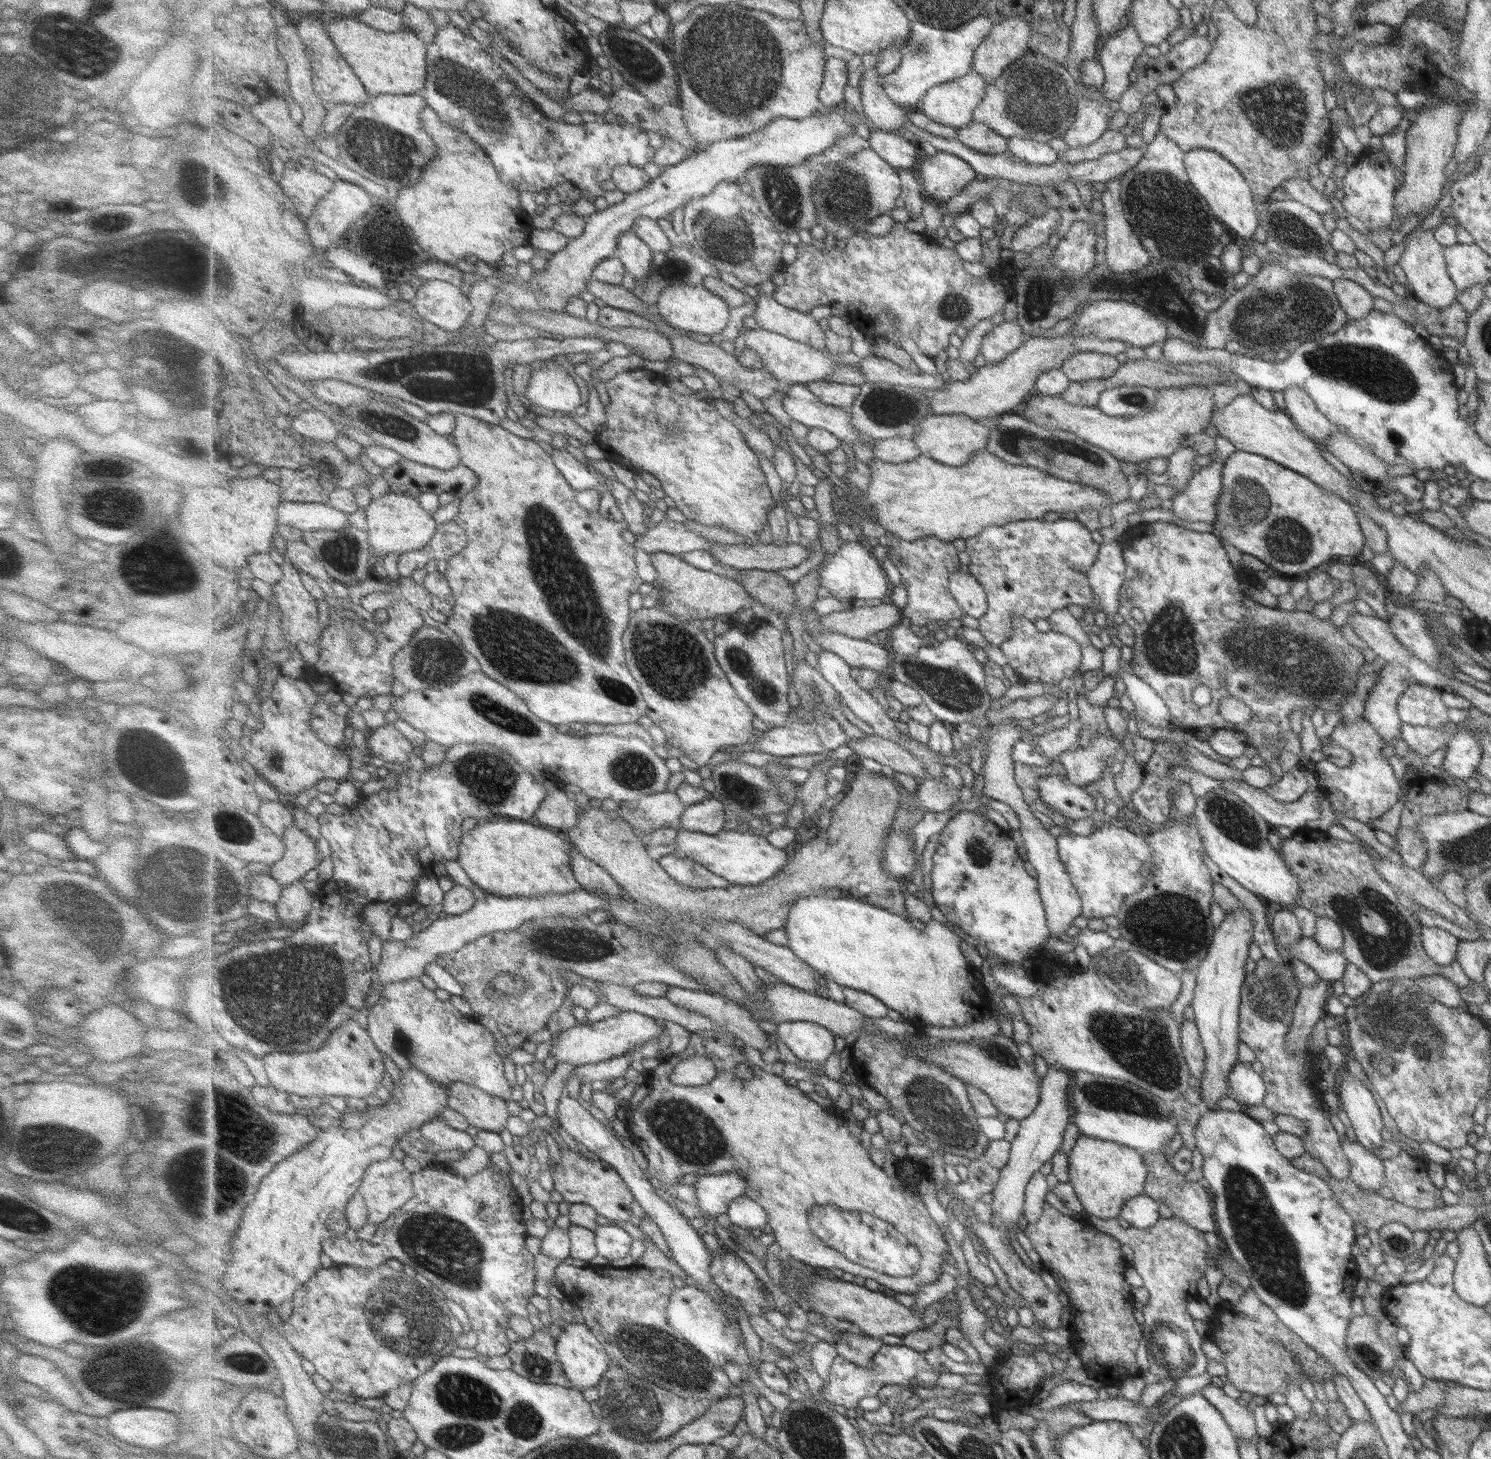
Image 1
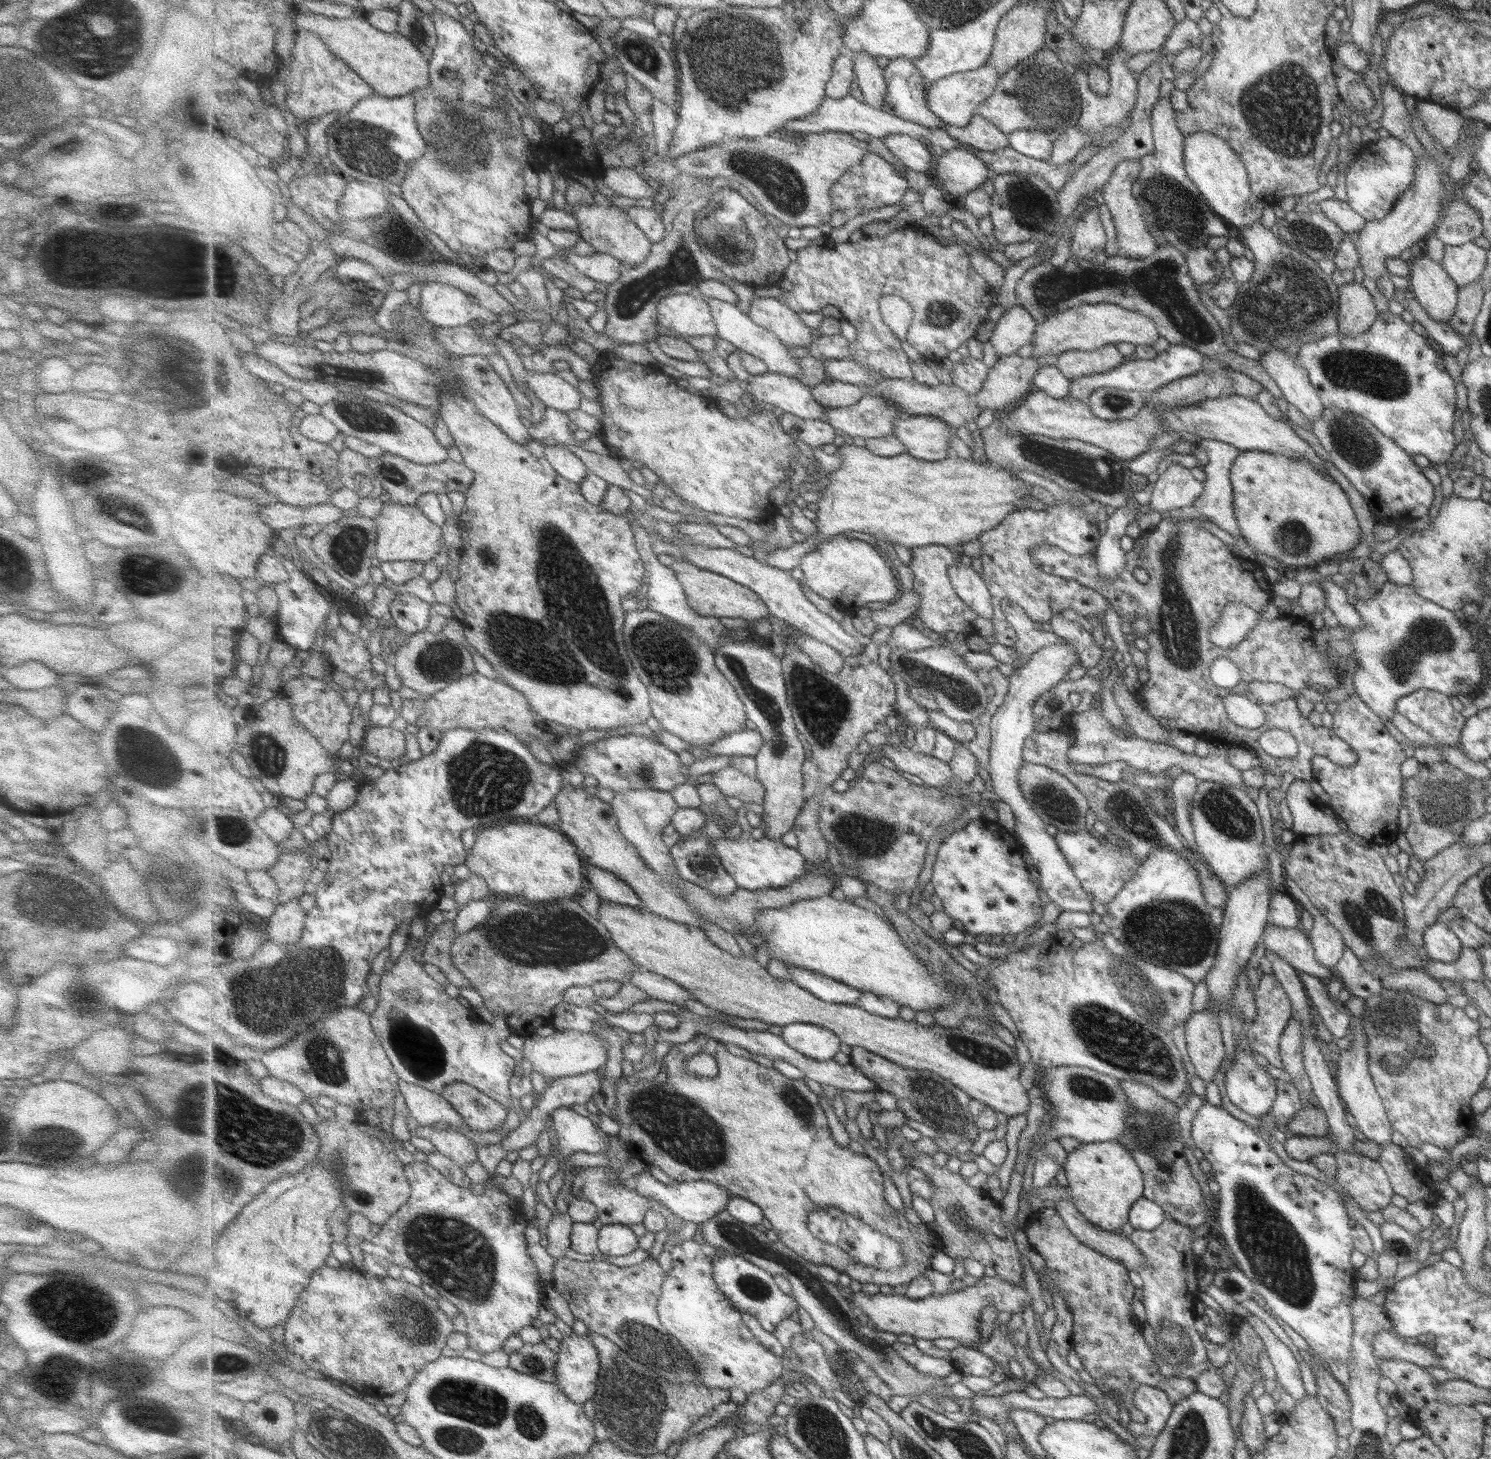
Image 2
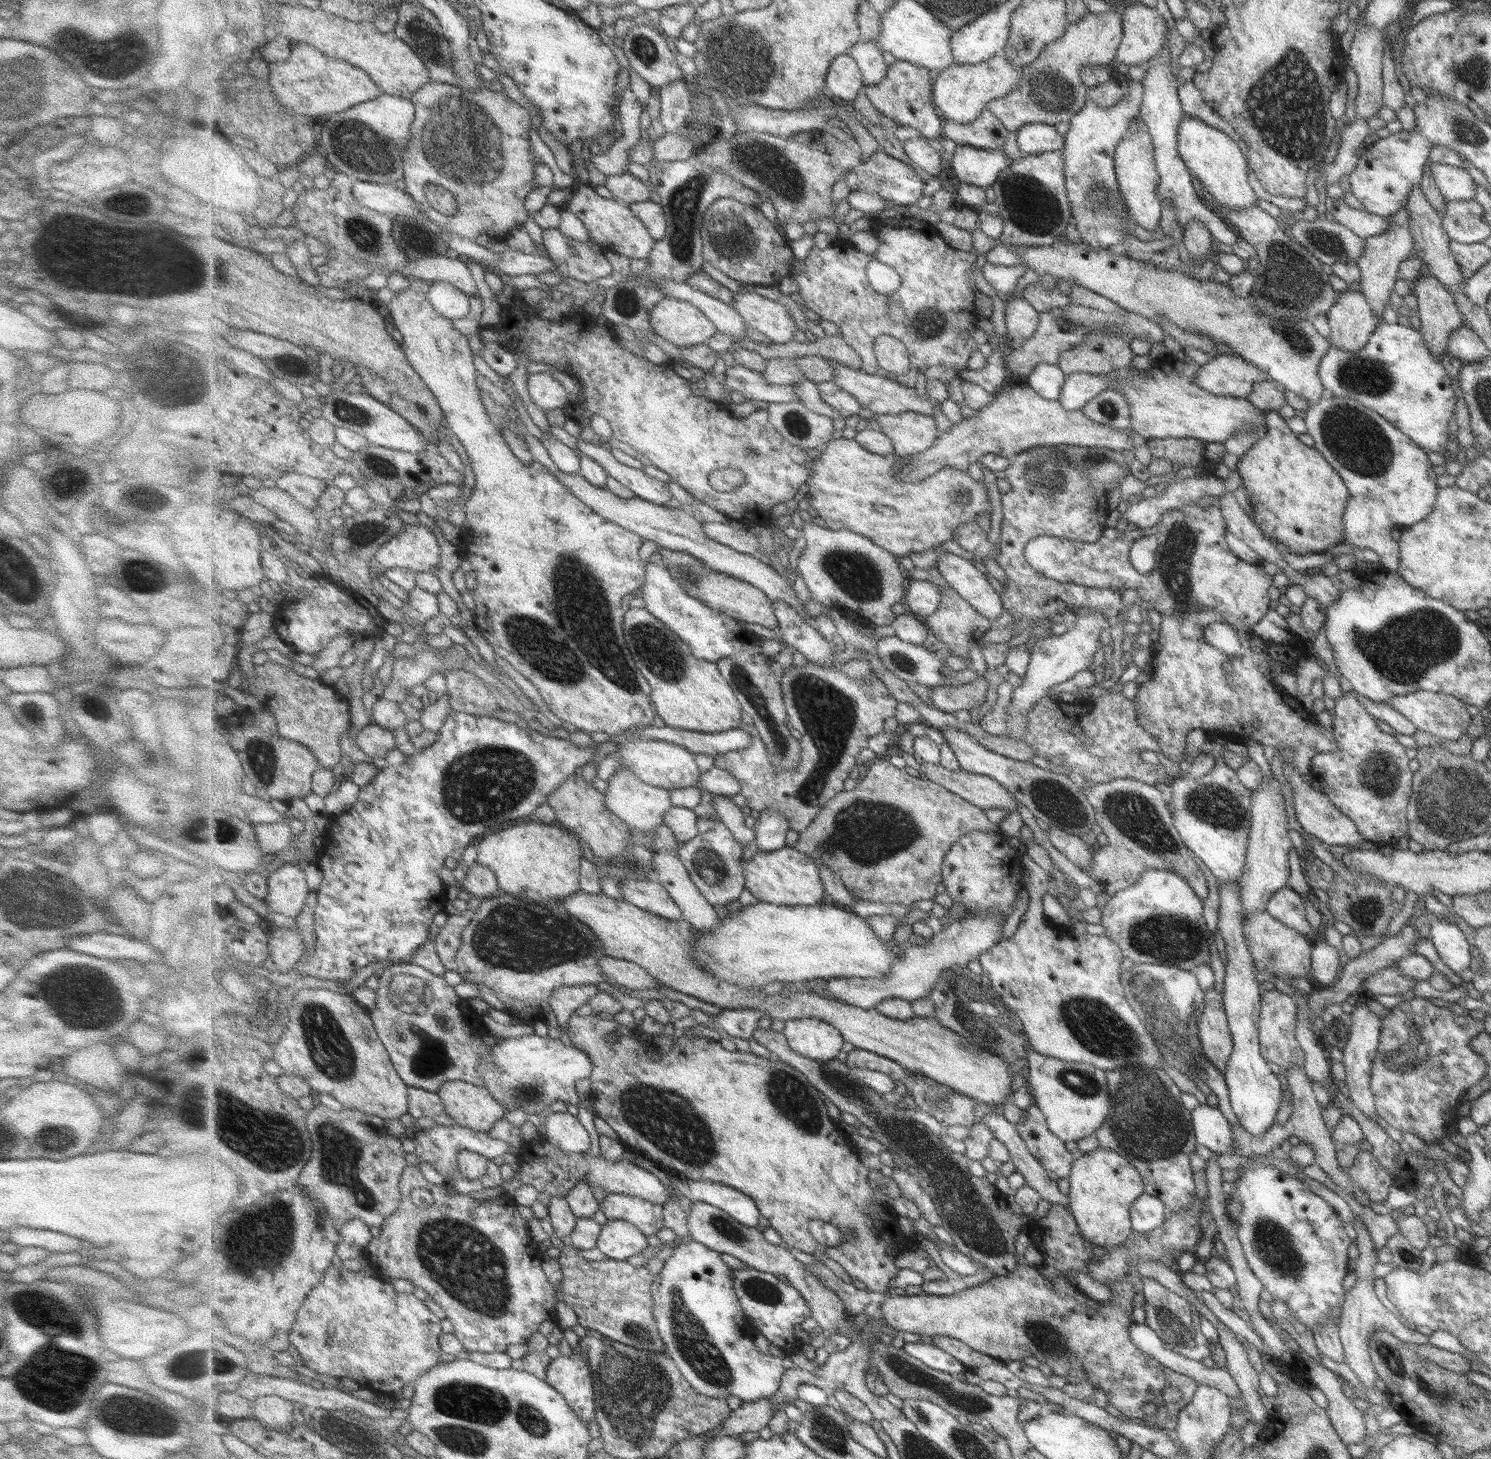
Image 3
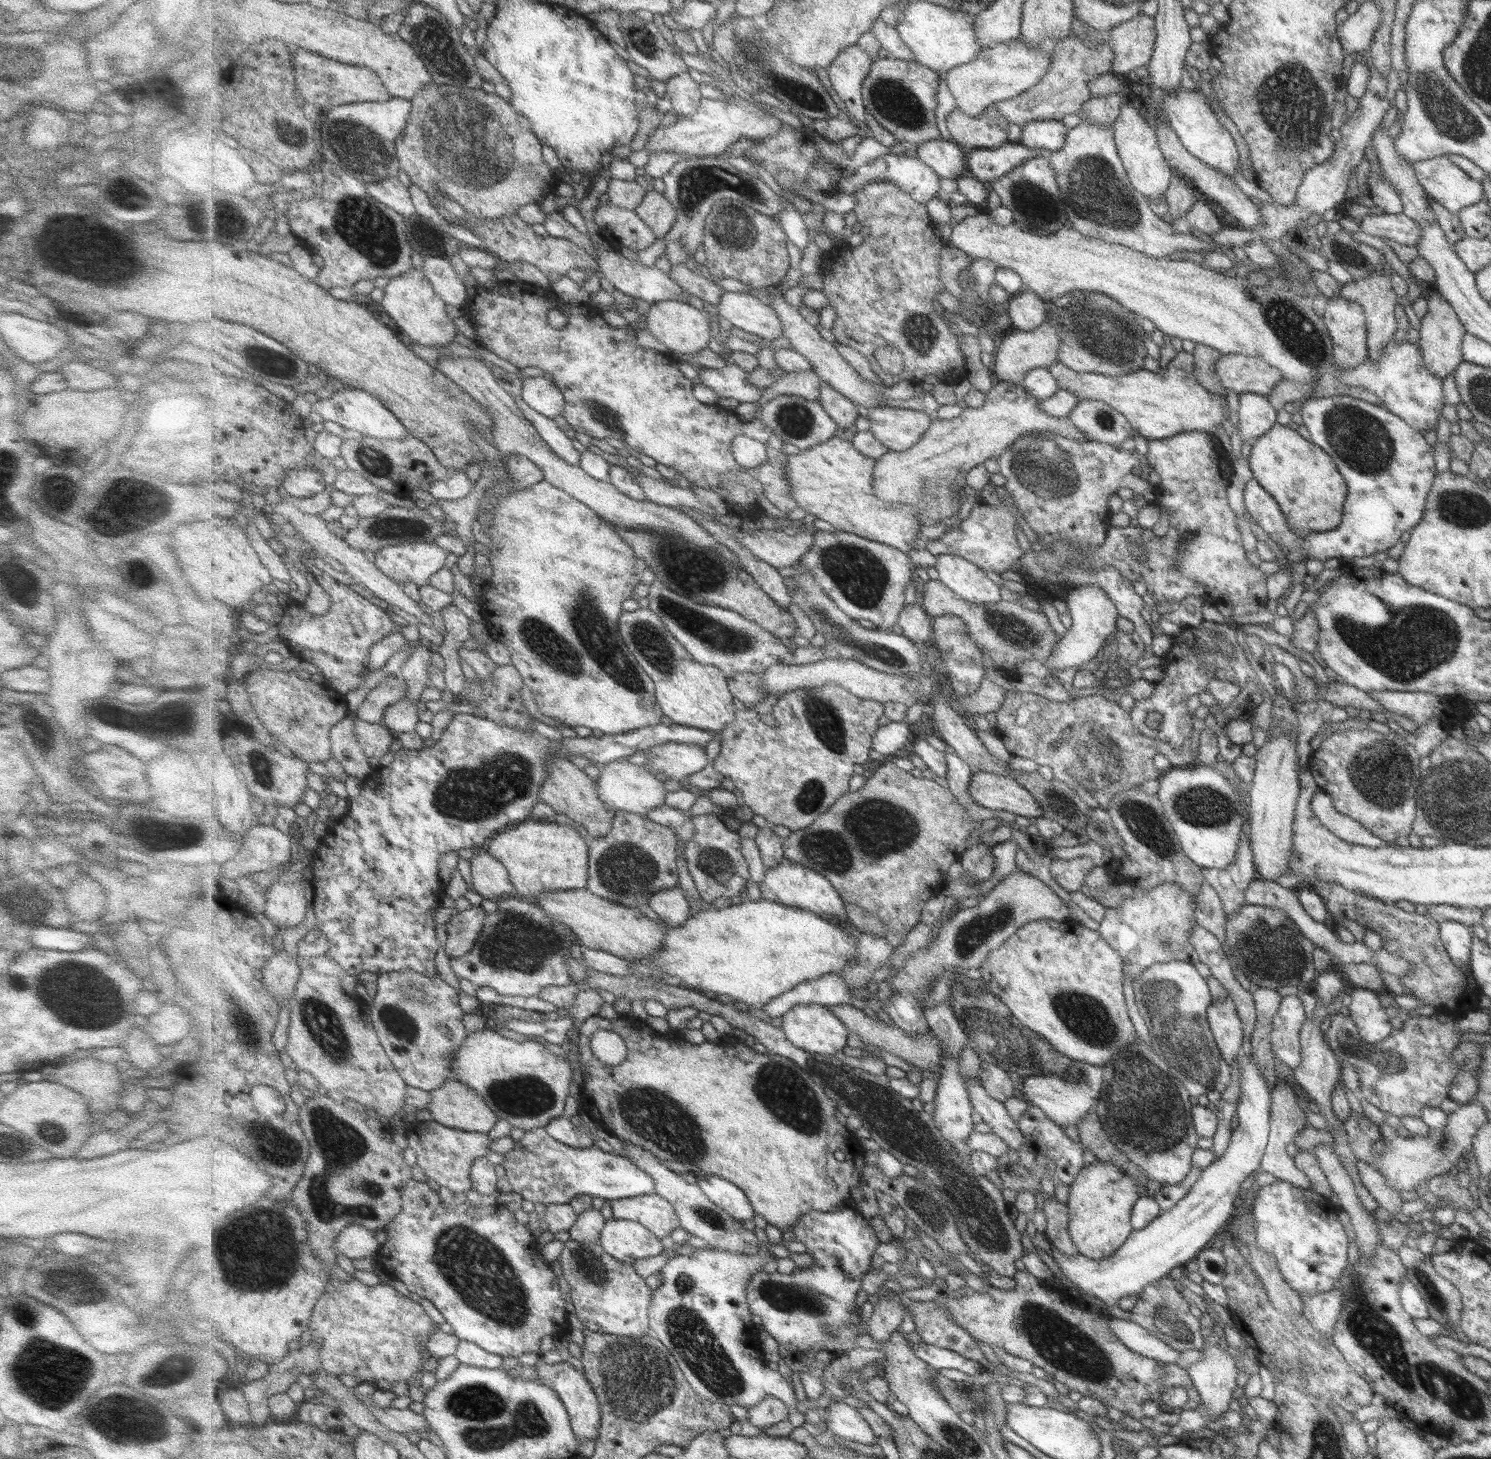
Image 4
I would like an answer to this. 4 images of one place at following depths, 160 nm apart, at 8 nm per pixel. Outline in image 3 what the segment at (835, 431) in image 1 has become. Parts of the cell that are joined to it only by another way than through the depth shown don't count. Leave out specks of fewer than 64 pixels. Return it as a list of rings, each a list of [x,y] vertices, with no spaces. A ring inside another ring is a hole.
[[[737,364],[726,369],[724,386],[742,394],[746,401],[761,404],[785,404],[799,400],[793,385],[767,382],[762,373]]]

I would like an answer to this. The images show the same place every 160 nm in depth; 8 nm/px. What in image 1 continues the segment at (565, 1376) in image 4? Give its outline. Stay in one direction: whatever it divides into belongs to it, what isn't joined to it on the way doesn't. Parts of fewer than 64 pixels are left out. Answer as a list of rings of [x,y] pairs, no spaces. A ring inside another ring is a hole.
[[[584,1322],[564,1324],[564,1328],[557,1353],[570,1387],[581,1392],[597,1387],[611,1364],[606,1347]]]

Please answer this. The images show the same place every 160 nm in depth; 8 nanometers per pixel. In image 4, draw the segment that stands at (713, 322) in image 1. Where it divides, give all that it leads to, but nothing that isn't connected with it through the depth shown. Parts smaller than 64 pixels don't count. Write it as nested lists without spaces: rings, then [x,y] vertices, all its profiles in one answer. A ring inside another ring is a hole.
[[[664,300],[650,304],[650,308],[645,314],[646,328],[668,350],[696,355],[700,350],[707,348],[711,338],[716,335],[716,331],[712,329],[712,325],[707,321],[705,314],[706,310],[698,310],[686,301],[681,303],[676,300]]]

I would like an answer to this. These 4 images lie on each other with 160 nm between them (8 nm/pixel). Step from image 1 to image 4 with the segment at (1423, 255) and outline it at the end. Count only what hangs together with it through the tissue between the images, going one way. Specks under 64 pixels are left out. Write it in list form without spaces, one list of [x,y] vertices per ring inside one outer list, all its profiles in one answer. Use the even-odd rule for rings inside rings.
[[[1425,287],[1423,296],[1426,299],[1427,310],[1420,319],[1417,347],[1427,372],[1442,380],[1452,374],[1454,368],[1462,361],[1461,341],[1466,332],[1453,309],[1436,291]]]

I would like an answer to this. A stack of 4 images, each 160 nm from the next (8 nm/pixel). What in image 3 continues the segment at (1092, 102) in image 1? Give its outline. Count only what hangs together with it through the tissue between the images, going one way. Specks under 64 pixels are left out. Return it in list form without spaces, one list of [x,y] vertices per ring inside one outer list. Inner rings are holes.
[[[1061,151],[1033,156],[1022,153],[1017,162],[1014,162],[1007,171],[999,174],[998,182],[995,182],[992,188],[996,197],[994,203],[1001,208],[1001,216],[1005,221],[1004,234],[1000,236],[1001,242],[1007,245],[1055,245],[1063,238],[1065,227],[1074,222],[1066,190],[1065,159]]]

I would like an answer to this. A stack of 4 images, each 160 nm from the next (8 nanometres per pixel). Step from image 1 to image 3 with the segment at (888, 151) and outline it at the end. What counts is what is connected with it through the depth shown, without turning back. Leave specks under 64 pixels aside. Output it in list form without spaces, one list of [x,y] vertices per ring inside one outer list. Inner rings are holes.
[[[912,138],[903,142],[904,152],[915,163],[914,168],[921,168],[933,177],[945,171],[943,156],[923,138]]]

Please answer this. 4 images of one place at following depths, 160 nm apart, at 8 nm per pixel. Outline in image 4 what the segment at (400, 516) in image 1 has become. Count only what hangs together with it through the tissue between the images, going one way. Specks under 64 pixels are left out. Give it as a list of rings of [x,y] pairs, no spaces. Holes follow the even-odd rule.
[[[405,542],[377,551],[374,563],[395,582],[410,580],[420,587],[452,560],[451,553],[433,542]]]

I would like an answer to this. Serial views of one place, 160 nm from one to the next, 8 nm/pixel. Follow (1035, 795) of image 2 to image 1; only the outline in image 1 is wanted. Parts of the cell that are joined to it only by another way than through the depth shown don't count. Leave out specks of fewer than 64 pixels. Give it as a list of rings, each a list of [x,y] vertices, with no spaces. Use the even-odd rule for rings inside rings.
[[[1042,776],[1038,780],[1038,789],[1048,808],[1064,814],[1072,822],[1089,818],[1097,810],[1095,796],[1067,776]]]

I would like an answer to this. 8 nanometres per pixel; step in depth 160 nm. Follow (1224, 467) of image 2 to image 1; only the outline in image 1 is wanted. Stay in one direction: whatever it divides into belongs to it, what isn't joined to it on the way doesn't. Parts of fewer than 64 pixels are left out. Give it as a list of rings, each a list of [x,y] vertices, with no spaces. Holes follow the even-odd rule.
[[[1219,435],[1213,438],[1213,442],[1210,463],[1195,471],[1185,490],[1171,498],[1172,507],[1169,510],[1181,520],[1205,524],[1214,524],[1216,521],[1216,502],[1222,487],[1221,467],[1236,448]]]

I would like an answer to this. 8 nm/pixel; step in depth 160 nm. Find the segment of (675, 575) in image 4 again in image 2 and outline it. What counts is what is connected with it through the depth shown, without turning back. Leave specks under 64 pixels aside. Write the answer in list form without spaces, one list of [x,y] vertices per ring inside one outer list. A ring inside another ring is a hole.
[[[659,554],[658,558],[676,572],[677,578],[685,589],[687,602],[690,603],[692,610],[695,610],[697,614],[717,618],[743,618],[745,621],[754,623],[772,621],[771,614],[769,614],[764,600],[750,588],[722,574],[703,570],[683,557],[675,558],[675,556],[669,554]]]

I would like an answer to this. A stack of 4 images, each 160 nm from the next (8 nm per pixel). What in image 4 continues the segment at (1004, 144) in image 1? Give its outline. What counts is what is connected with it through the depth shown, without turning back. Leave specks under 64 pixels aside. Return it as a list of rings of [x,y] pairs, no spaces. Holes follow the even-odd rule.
[[[996,105],[987,107],[977,118],[954,108],[946,116],[946,124],[955,143],[966,150],[995,149],[1010,142],[1010,123]]]

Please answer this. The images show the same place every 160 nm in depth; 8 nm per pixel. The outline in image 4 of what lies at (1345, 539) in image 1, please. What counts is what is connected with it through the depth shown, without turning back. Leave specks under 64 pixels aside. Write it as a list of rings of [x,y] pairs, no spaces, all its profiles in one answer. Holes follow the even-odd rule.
[[[1275,422],[1267,432],[1251,442],[1247,455],[1252,479],[1278,504],[1296,535],[1333,530],[1340,521],[1346,486],[1332,458],[1312,442],[1303,439],[1292,425]]]

